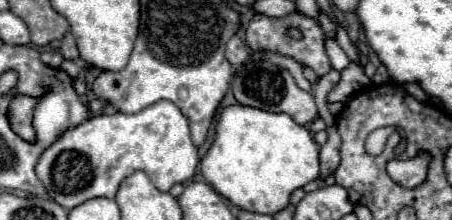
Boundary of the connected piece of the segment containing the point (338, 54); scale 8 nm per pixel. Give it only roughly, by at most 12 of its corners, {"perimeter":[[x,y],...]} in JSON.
{"perimeter":[[325,37],[325,51],[331,67],[341,71],[349,65],[349,57],[335,43]]}

